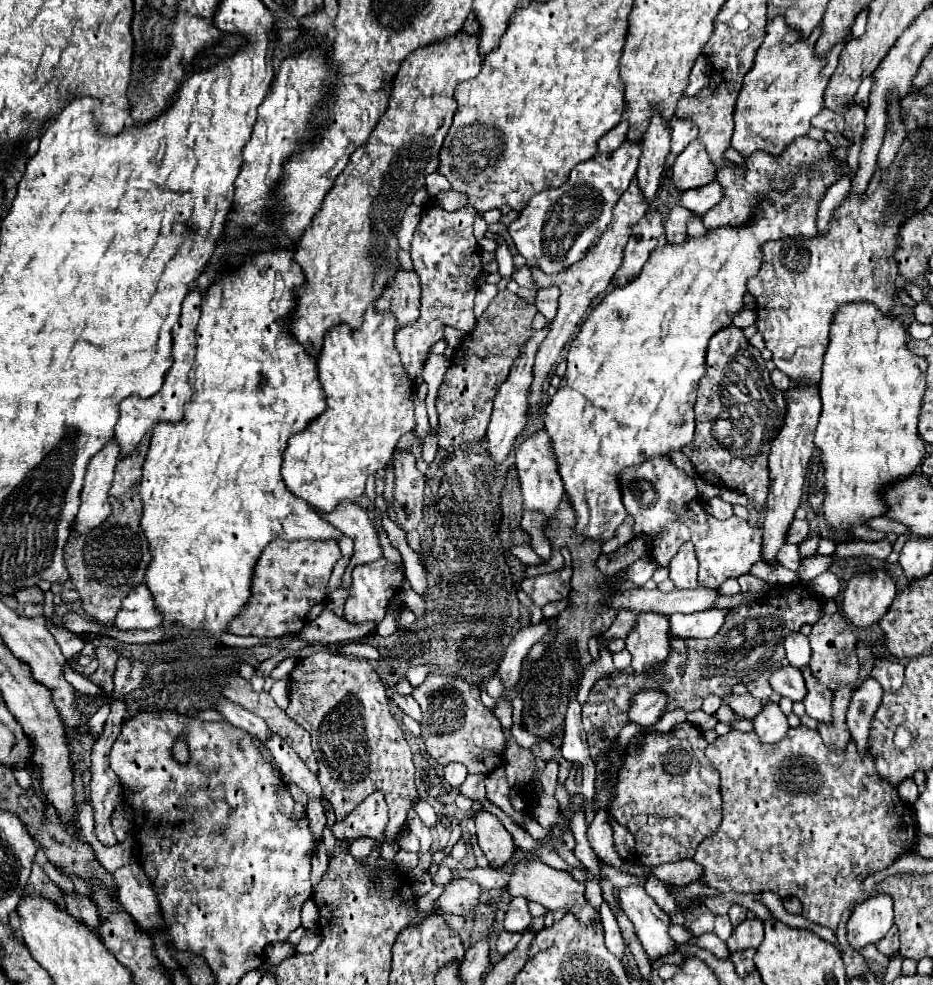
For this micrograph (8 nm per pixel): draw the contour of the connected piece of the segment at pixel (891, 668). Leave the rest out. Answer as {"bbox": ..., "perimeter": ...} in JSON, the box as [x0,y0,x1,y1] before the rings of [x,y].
{"bbox":[871,657,903,691],"perimeter":[[[881,657],[875,659],[871,677],[879,681],[883,691],[897,691],[903,685],[903,665],[897,661],[885,661],[881,663]]]}

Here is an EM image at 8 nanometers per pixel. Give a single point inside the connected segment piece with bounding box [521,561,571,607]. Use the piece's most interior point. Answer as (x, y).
(556, 585)

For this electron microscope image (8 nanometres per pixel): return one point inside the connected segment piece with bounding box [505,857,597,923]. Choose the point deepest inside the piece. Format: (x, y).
(531, 879)

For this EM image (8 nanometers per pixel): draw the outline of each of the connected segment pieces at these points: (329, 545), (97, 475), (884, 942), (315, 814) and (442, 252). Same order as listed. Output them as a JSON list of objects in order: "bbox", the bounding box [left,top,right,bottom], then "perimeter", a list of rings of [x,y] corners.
[{"bbox":[229,539,341,637],"perimeter":[[[335,539],[327,541],[283,541],[269,543],[253,569],[251,597],[239,615],[229,623],[229,633],[243,637],[279,637],[291,631],[301,631],[307,613],[313,605],[323,603],[327,597],[327,583],[333,565],[339,561],[341,551]]]},{"bbox":[75,439,121,531],"perimeter":[[[115,439],[107,441],[103,445],[103,449],[99,453],[95,453],[87,465],[87,473],[85,473],[85,485],[81,491],[81,507],[79,507],[79,515],[75,519],[77,523],[77,531],[89,531],[91,527],[99,527],[99,523],[103,523],[103,519],[107,519],[107,515],[111,513],[111,505],[109,505],[109,489],[113,483],[113,469],[121,457],[119,453],[119,443]]]},{"bbox":[877,925,899,957],"perimeter":[[[893,925],[891,931],[877,943],[877,949],[879,949],[883,955],[887,955],[887,957],[893,957],[893,955],[899,953],[899,931],[897,931],[895,925]]]},{"bbox":[307,799,327,839],"perimeter":[[[309,799],[307,803],[307,815],[311,819],[311,831],[315,831],[315,835],[321,839],[323,835],[323,829],[325,829],[325,823],[327,823],[327,817],[325,817],[325,809],[321,805],[321,799]]]},{"bbox":[395,199,483,383],"perimeter":[[[429,199],[423,207],[421,223],[415,229],[411,243],[413,269],[421,277],[421,315],[413,325],[397,329],[395,347],[401,353],[405,371],[409,379],[421,383],[421,367],[427,357],[429,347],[441,339],[445,327],[455,327],[465,333],[471,333],[477,319],[473,315],[473,299],[477,293],[477,277],[483,271],[481,253],[477,249],[477,239],[473,237],[473,221],[477,211],[467,205],[459,211],[441,209],[435,199]]]}]

